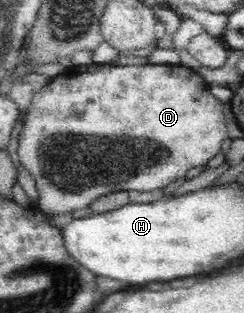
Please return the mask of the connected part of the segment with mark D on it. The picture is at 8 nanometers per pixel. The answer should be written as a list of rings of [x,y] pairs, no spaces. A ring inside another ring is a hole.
[[[147,62],[143,66],[113,66],[113,65],[87,65],[87,66],[77,66],[71,70],[68,65],[65,70],[55,77],[53,80],[50,80],[43,88],[35,93],[35,96],[32,98],[31,104],[28,106],[24,128],[21,131],[19,136],[19,145],[18,145],[18,159],[20,164],[24,166],[25,170],[29,171],[29,174],[33,177],[36,184],[36,190],[39,194],[38,201],[33,204],[35,210],[43,213],[45,216],[51,215],[62,215],[65,213],[73,213],[76,210],[81,210],[82,208],[89,207],[95,200],[101,198],[101,196],[107,196],[107,194],[113,194],[113,192],[121,192],[121,190],[137,190],[137,192],[149,192],[149,190],[157,190],[162,187],[166,187],[175,181],[178,178],[186,176],[186,172],[191,170],[191,167],[195,168],[201,165],[207,164],[214,156],[219,154],[221,150],[221,142],[228,138],[227,136],[227,122],[225,121],[225,115],[222,111],[222,103],[215,98],[211,93],[210,85],[204,81],[198,73],[196,73],[191,67],[185,67],[181,64],[179,65],[149,65]]]

